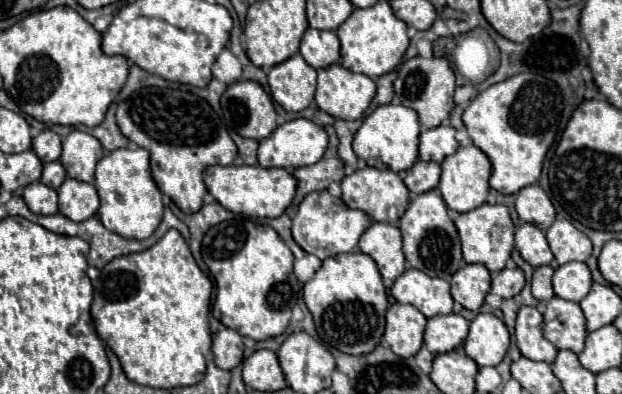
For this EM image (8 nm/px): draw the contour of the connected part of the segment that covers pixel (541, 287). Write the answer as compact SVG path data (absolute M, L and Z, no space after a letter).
M543 265L543 267L537 267L535 273L533 273L533 281L531 281L531 291L533 291L533 297L539 299L539 301L549 301L555 291L553 291L553 283L551 283L551 277L553 277L553 267L551 265Z

